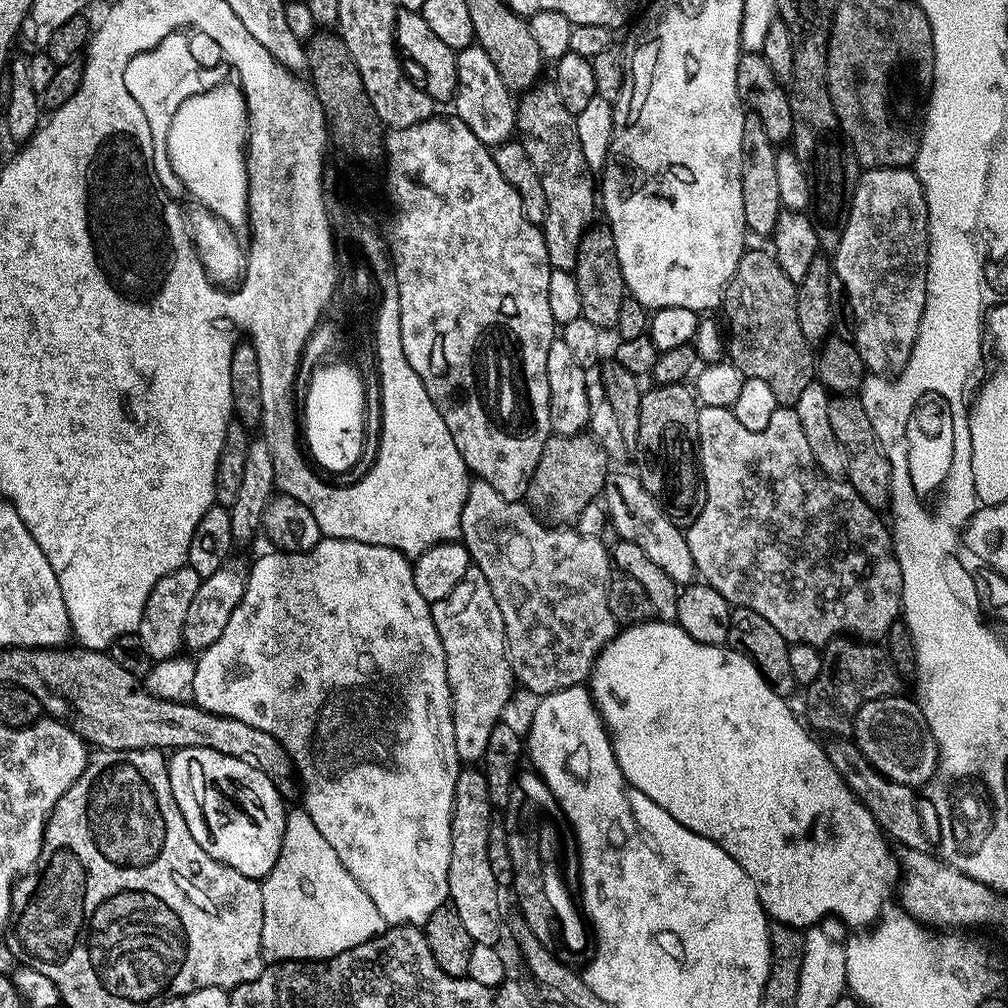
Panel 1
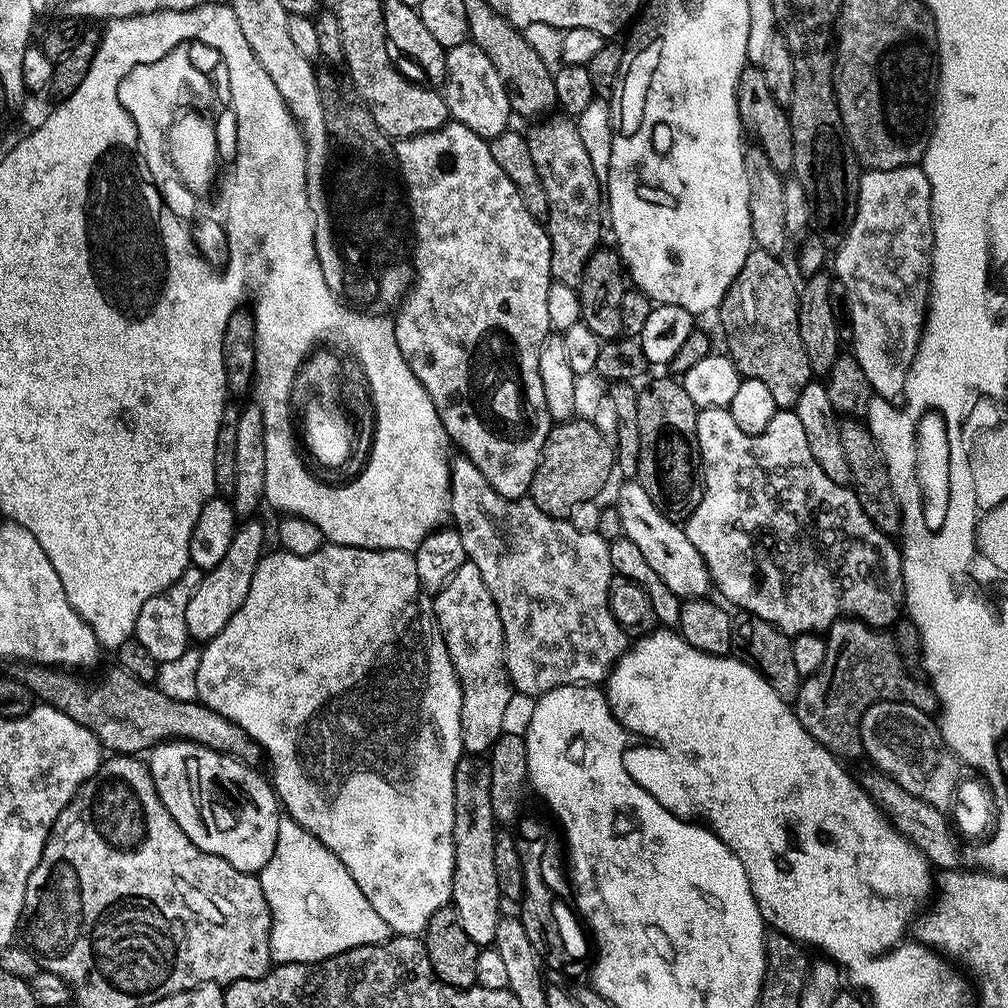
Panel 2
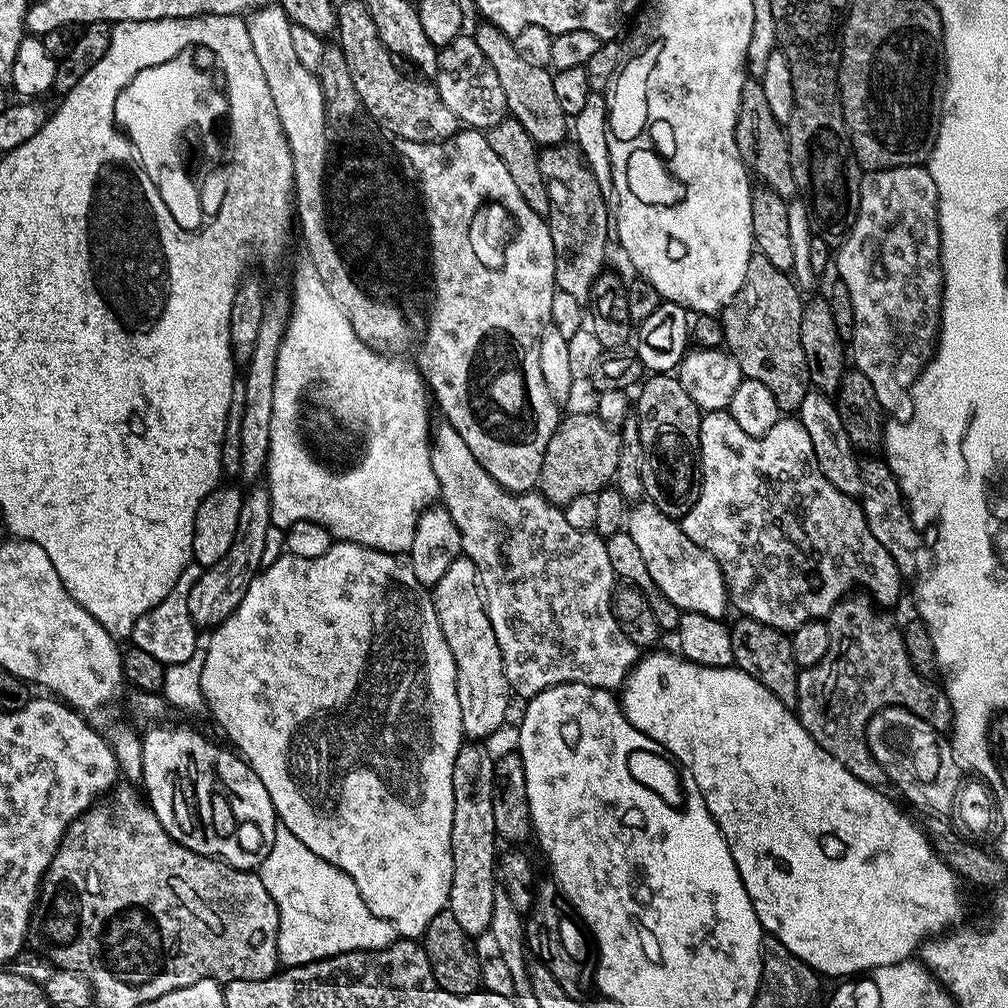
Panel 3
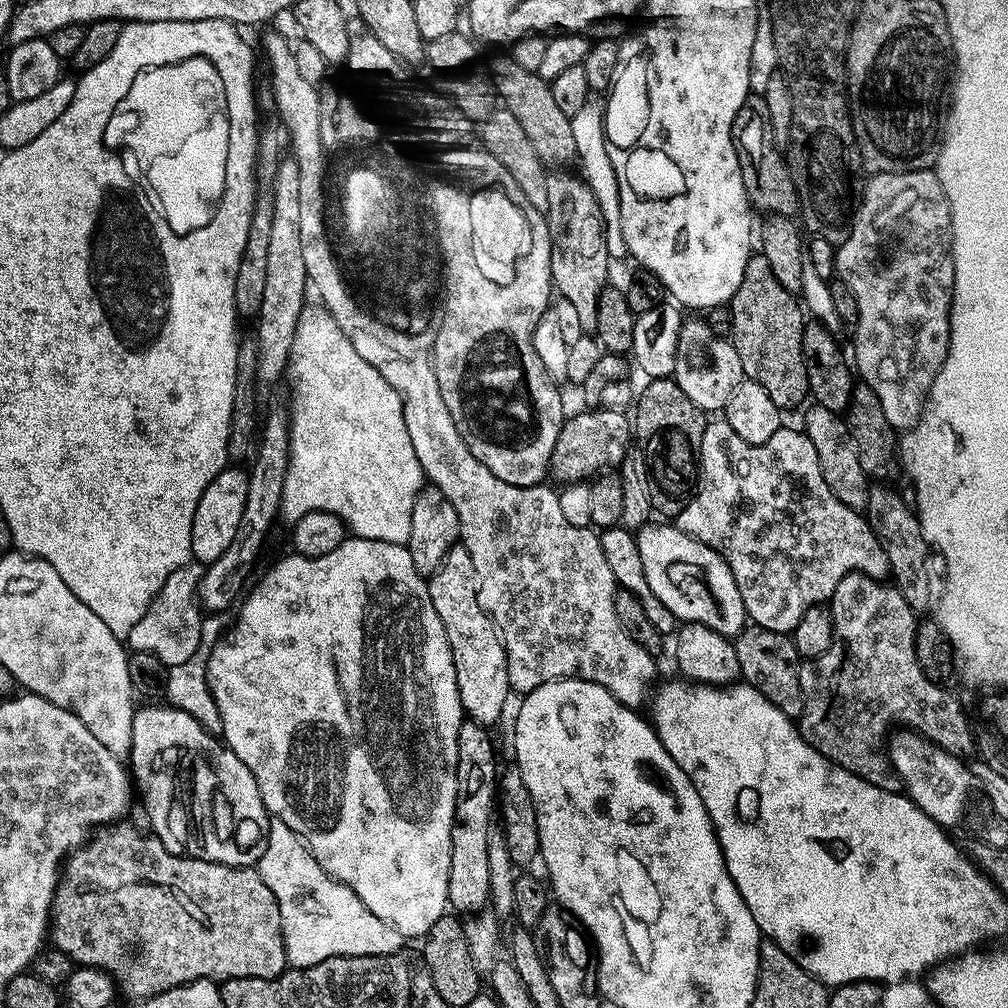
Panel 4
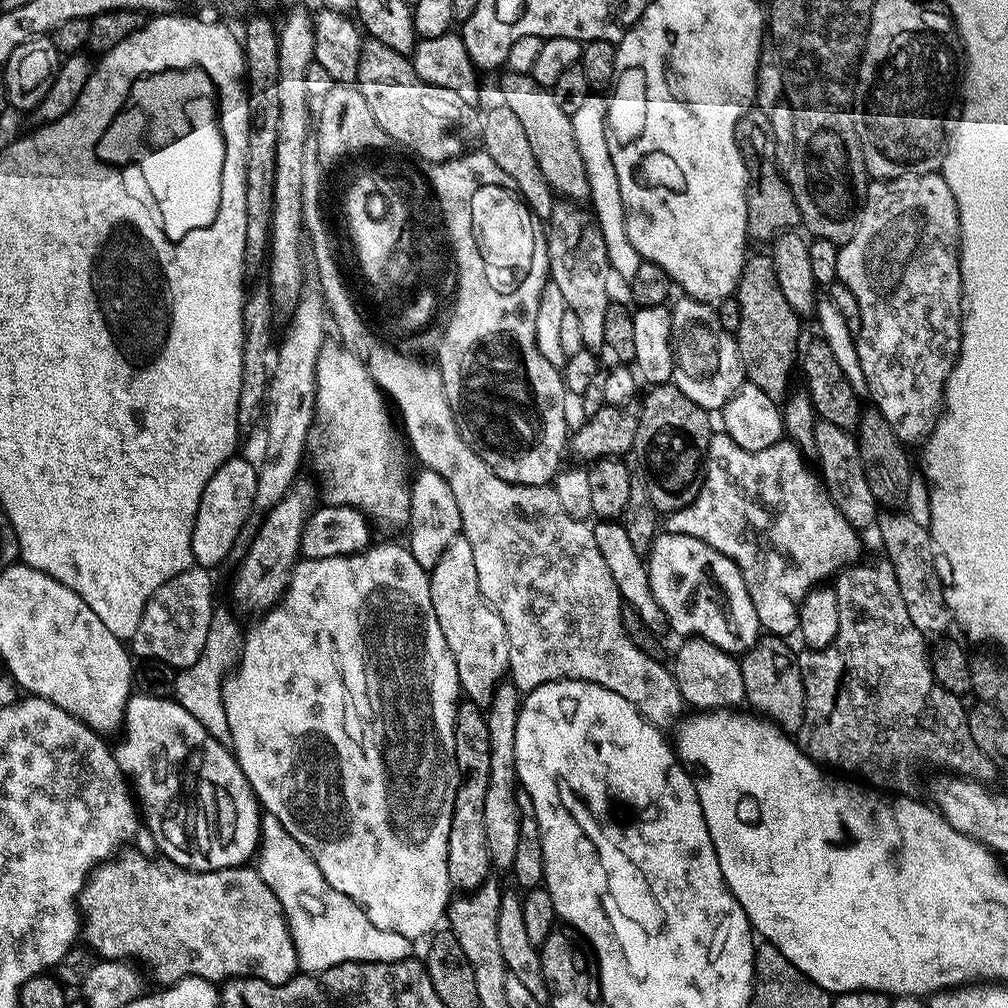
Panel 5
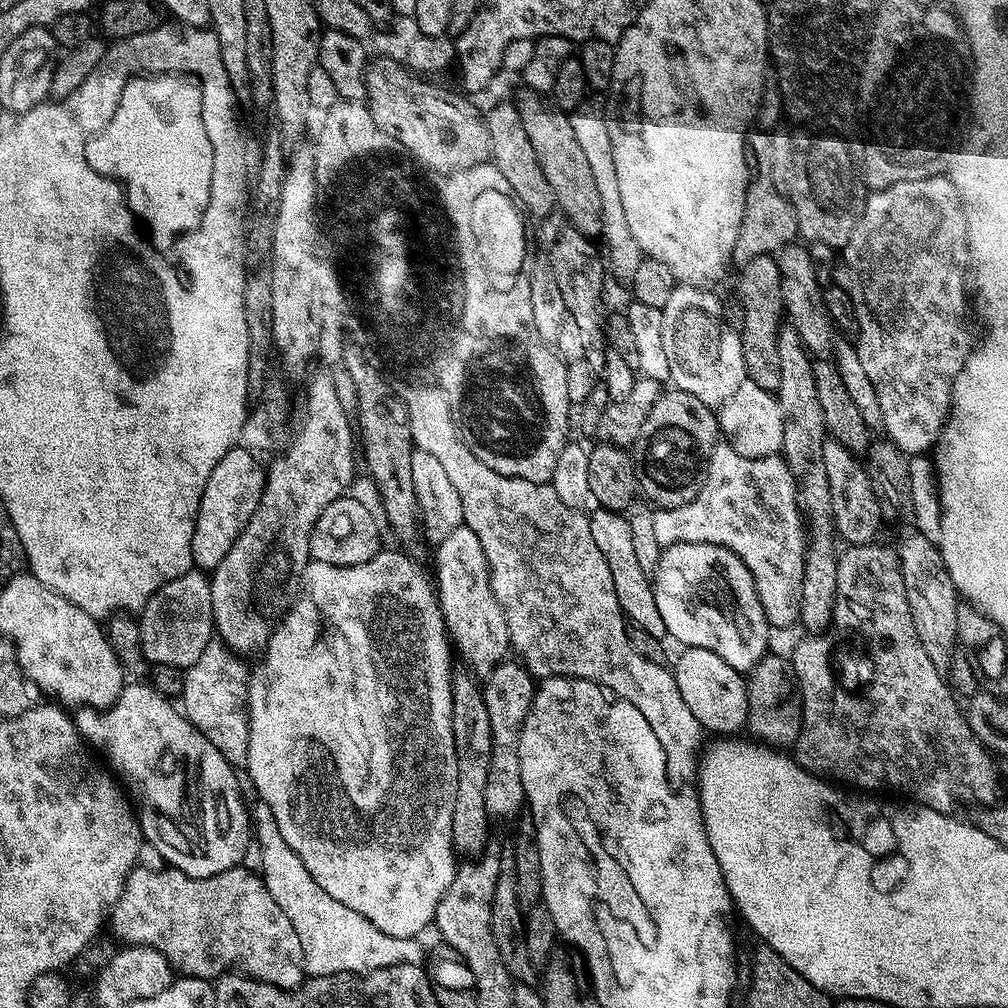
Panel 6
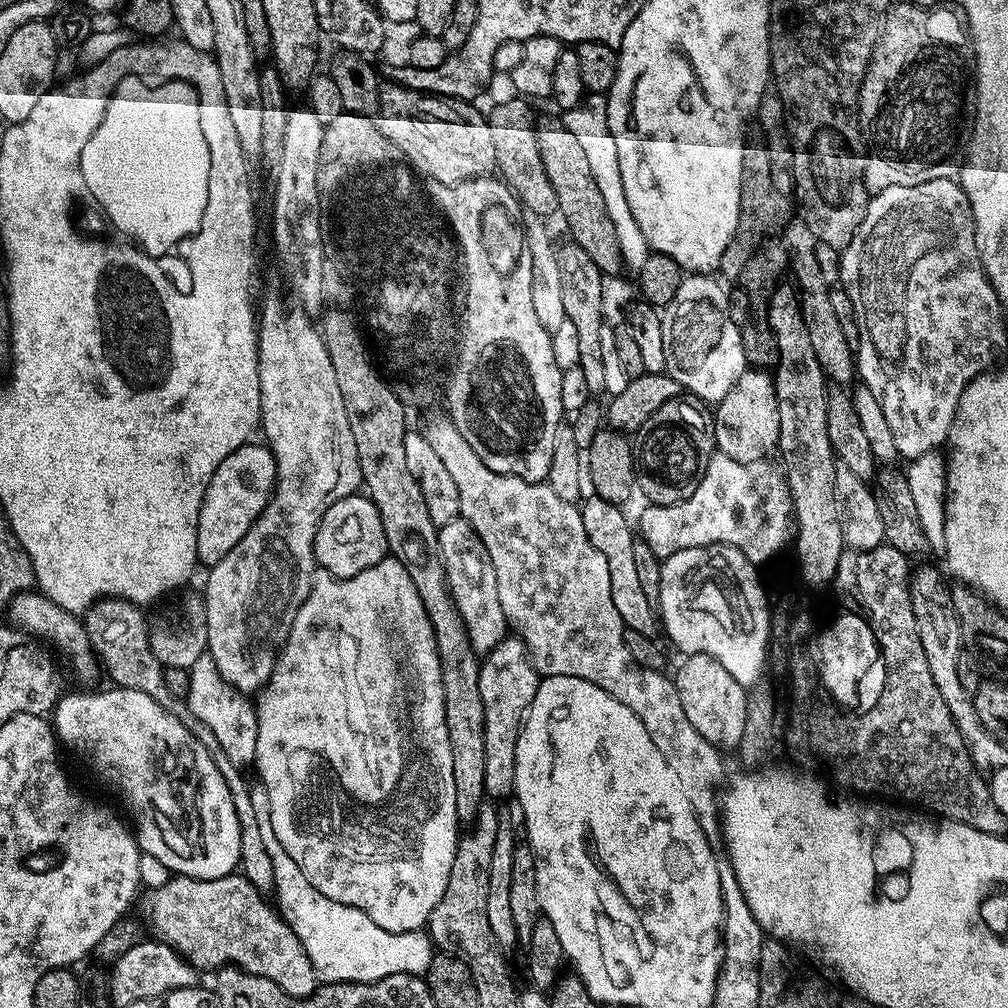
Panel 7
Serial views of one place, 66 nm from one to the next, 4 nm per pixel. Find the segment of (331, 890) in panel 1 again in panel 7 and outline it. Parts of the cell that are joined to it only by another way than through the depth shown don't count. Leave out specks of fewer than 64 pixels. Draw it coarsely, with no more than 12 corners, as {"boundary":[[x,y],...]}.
{"boundary":[[251,790],[279,911],[320,984],[423,977],[423,931],[387,932],[306,882]]}

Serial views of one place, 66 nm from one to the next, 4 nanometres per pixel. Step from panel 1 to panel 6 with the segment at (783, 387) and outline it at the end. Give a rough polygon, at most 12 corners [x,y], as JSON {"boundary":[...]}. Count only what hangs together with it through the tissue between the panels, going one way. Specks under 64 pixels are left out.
{"boundary":[[775,255],[739,269],[747,379],[775,393],[786,316]]}

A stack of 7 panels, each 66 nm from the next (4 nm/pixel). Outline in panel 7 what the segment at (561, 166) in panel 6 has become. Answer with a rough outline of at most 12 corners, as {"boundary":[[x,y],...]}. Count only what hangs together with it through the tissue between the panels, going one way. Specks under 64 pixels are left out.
{"boundary":[[563,123],[537,127],[538,154],[571,243],[600,273],[622,261],[586,154]]}

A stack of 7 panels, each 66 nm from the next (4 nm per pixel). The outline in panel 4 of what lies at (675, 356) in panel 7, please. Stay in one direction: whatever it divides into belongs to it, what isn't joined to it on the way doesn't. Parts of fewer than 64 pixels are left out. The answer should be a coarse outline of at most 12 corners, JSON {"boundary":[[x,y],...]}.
{"boundary":[[685,319],[676,385],[705,414],[745,379],[731,339]]}

